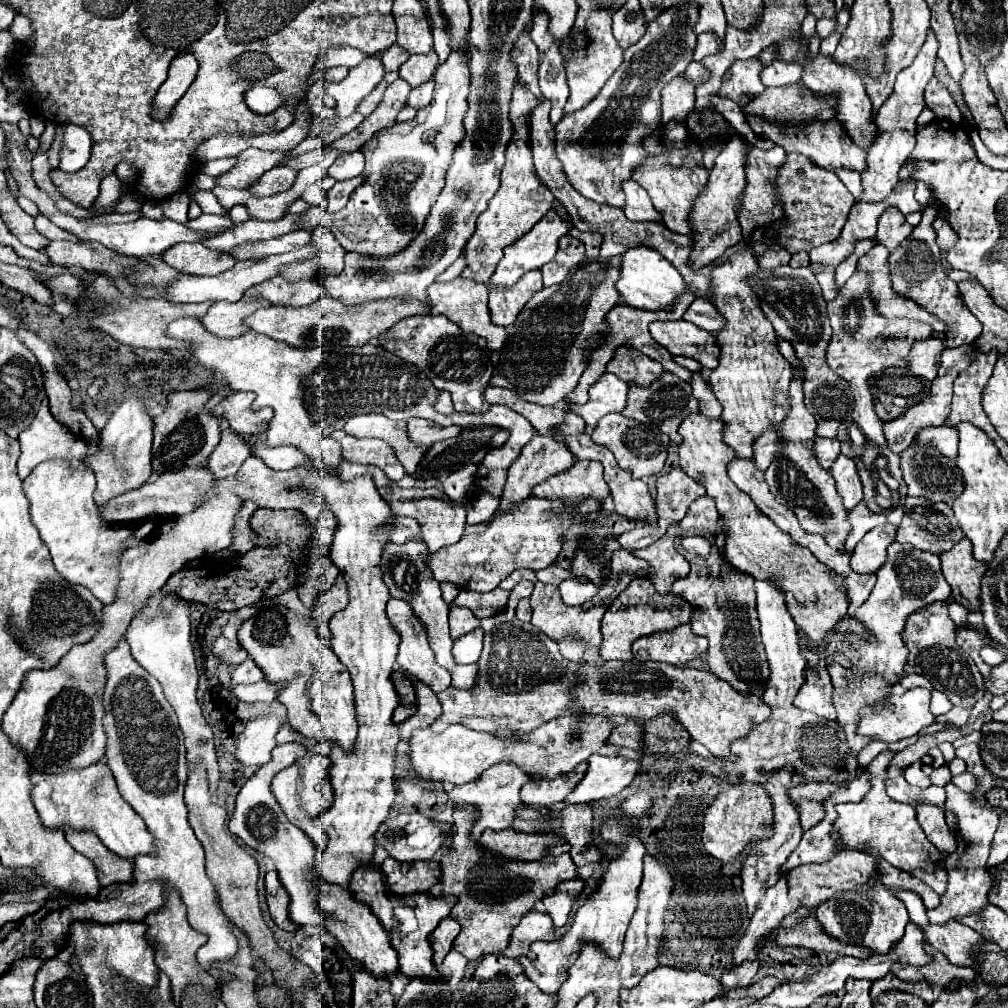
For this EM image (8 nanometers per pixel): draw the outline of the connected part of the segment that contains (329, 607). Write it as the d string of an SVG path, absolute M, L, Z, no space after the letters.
M338 574L336 584L328 590L320 590L318 592L318 602L314 608L314 620L318 622L318 636L328 644L330 640L330 628L328 622L334 616L334 612L342 610L342 606L346 606L346 582L342 578L342 574Z

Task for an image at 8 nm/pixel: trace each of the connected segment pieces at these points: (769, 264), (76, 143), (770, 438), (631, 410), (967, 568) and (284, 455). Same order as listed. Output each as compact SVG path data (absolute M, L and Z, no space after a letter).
M786 250L782 252L766 252L758 264L762 266L762 270L772 270L772 268L778 268L778 266L784 266L790 262L790 254L786 254Z
M66 124L58 168L64 170L64 172L80 170L84 160L90 158L90 148L92 148L90 134L76 124Z
M764 430L758 440L754 442L754 464L758 470L766 470L770 462L776 458L776 454L782 450L780 434L772 430Z
M664 374L658 382L654 382L648 388L638 388L636 384L630 384L630 394L628 394L628 406L622 414L638 420L638 422L648 422L664 430L672 442L680 444L682 436L678 434L680 422L692 414L698 412L698 400L692 396L692 388L688 382L682 382L680 378L674 378L672 374Z
M962 538L956 546L952 546L952 550L942 552L940 562L946 582L952 586L952 598L970 610L976 610L978 582L986 570L986 562L980 562L972 556L970 540Z
M254 438L252 442L252 454L260 456L266 466L272 470L290 470L296 466L310 466L310 460L294 446L278 446L278 448L268 448L260 438Z

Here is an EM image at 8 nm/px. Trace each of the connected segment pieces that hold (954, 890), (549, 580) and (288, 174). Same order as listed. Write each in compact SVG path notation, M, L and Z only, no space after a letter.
M952 782L946 784L946 796L948 798L944 808L958 816L958 848L954 854L948 854L944 860L946 874L948 874L948 890L942 894L940 906L928 910L930 922L948 922L950 918L956 918L956 916L976 914L978 910L982 910L982 906L988 904L986 894L990 892L990 886L992 886L986 860L990 854L994 832L998 828L998 814L990 806L978 808L974 804L974 794L962 792Z
M552 564L552 566L548 566L548 568L538 570L538 572L536 572L536 576L538 576L538 580L540 580L540 582L544 582L546 584L560 584L563 580L571 577L574 577L580 583L589 582L586 577L574 576L569 569L562 568L562 566L558 566L558 564Z
M276 166L264 172L248 190L258 198L274 196L278 192L288 190L294 184L294 178L296 178L296 170L290 170L288 166Z

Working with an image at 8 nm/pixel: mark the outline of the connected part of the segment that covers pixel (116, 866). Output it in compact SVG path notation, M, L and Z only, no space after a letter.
M66 828L66 840L74 850L84 854L96 866L100 886L132 880L132 862L110 852L94 832Z

